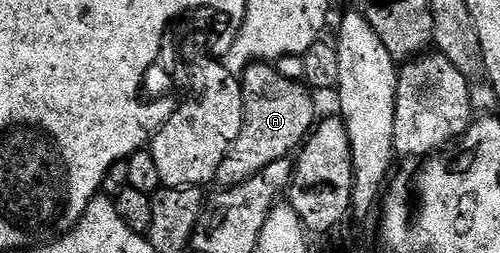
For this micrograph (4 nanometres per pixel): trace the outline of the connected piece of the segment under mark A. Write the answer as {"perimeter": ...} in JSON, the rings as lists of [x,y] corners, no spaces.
{"perimeter":[[[271,62],[252,63],[240,79],[244,120],[238,141],[218,165],[215,182],[221,188],[241,187],[254,173],[266,165],[279,163],[289,157],[307,140],[318,122],[313,92],[303,82],[295,83],[276,72]]]}

